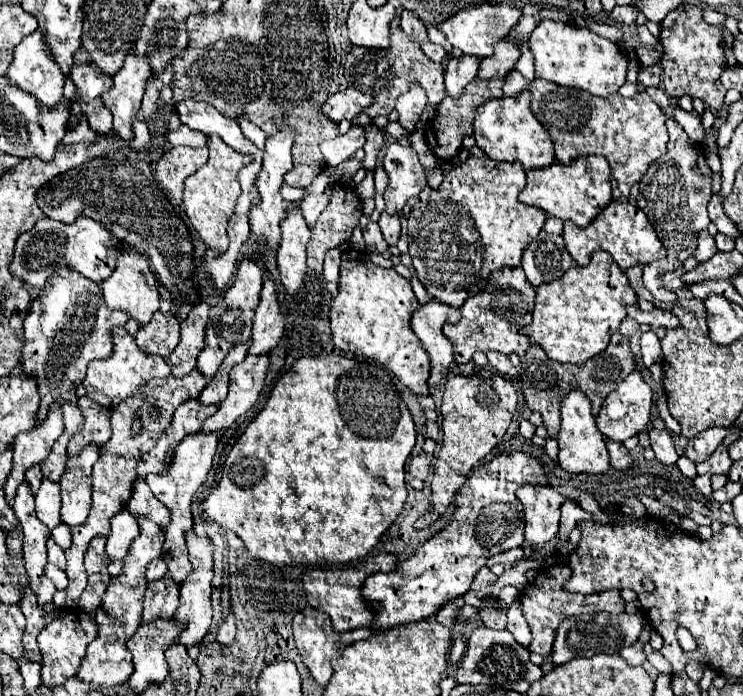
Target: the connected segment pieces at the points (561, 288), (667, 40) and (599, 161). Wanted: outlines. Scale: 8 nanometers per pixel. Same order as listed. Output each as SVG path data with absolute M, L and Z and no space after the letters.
M594 251L590 265L570 267L564 277L552 283L544 283L536 289L536 305L532 311L532 323L524 327L522 333L530 337L534 343L538 343L552 361L580 365L592 359L594 355L600 355L608 347L610 335L616 333L618 325L626 319L626 307L630 303L632 305L636 303L636 293L628 285L628 277L624 275L624 271L616 265L612 255L608 255L606 251Z
M684 3L666 15L660 29L660 43L664 47L664 57L660 65L666 93L676 99L680 99L682 95L690 95L702 99L710 109L722 109L726 95L726 89L720 83L720 73L726 65L726 57L720 47L722 27L708 25L702 19L702 9L698 5Z
M580 157L572 165L562 165L556 161L544 169L530 169L526 175L528 183L520 193L520 203L538 207L560 219L570 219L578 227L588 227L612 201L610 167L604 157Z

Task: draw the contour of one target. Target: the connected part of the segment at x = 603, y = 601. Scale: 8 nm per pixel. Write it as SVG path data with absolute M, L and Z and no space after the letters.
M554 563L554 567L544 567L538 571L538 575L520 591L518 599L522 603L522 613L532 629L532 645L530 645L530 651L534 653L540 653L542 657L548 657L550 651L552 651L552 643L554 643L554 635L556 635L556 629L558 625L566 619L566 617L572 617L572 615L580 615L580 613L600 613L600 611L606 611L606 613L612 613L612 615L618 615L624 611L624 599L620 597L620 591L618 589L610 589L610 591L604 591L604 593L592 593L592 595L582 595L582 593L566 593L562 589L562 585L568 581L570 577L570 567L564 565L564 563Z

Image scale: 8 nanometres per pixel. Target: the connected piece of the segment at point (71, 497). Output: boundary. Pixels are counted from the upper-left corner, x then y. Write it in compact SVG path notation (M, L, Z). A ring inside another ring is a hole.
M86 447L76 457L70 457L66 471L60 477L62 491L62 523L76 527L84 523L92 505L92 465L98 459L96 447Z

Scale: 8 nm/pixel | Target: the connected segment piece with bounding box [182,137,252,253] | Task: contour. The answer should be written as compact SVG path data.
M208 139L206 143L210 155L206 165L202 165L194 175L190 175L186 179L186 187L184 187L184 207L186 207L186 215L192 221L192 225L196 227L196 231L200 233L200 237L204 239L204 243L212 249L216 249L218 253L228 249L228 235L226 235L226 225L228 219L234 213L234 205L236 199L240 195L240 183L238 183L238 171L248 165L252 161L250 155L238 153L234 149L230 149L222 139Z

